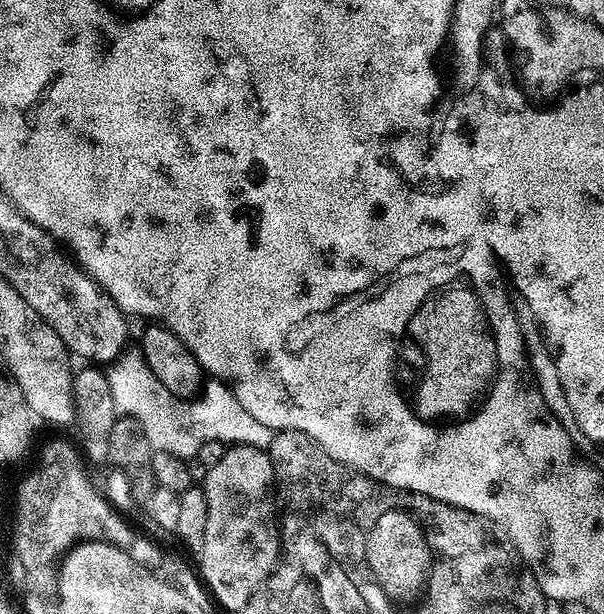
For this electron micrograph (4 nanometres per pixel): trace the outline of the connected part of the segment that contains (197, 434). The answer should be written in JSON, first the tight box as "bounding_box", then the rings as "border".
{"bounding_box":[106,350,274,460],"border":[[[136,350],[125,351],[119,359],[112,361],[106,373],[117,409],[133,416],[141,424],[153,449],[186,460],[197,455],[203,444],[212,444],[215,440],[221,440],[224,446],[252,444],[265,450],[270,446],[274,435],[272,429],[262,426],[258,418],[253,418],[238,403],[238,398],[234,398],[232,389],[215,378],[209,379],[208,385],[203,385],[204,396],[197,400],[184,400],[188,398],[172,392],[154,378],[154,370],[146,366],[143,356]]]}

